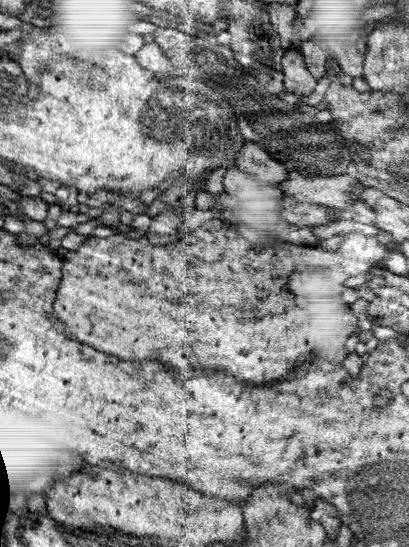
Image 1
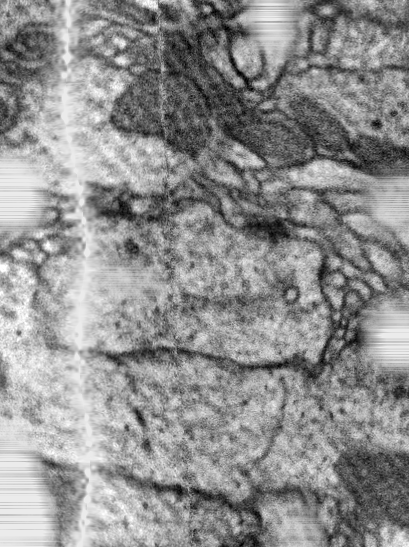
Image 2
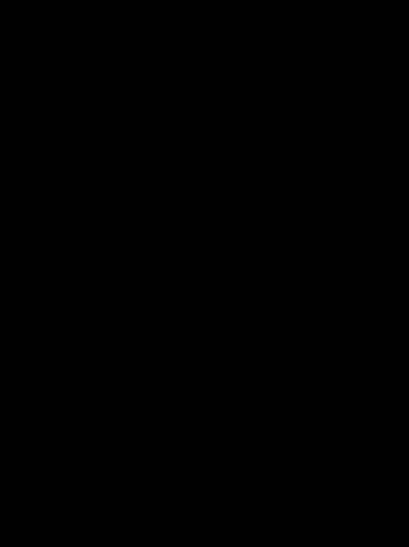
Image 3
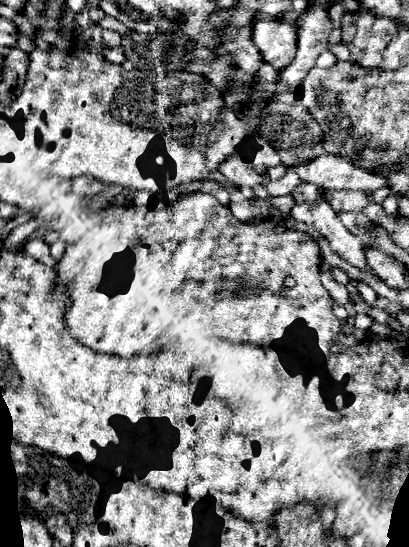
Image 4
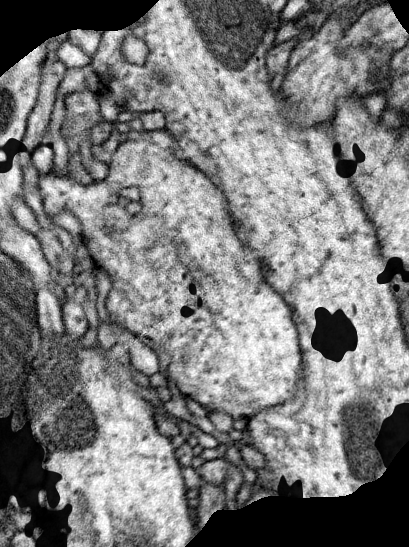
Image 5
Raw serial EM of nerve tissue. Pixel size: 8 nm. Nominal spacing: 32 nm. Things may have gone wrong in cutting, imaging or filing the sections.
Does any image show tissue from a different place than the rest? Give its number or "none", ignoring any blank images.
none

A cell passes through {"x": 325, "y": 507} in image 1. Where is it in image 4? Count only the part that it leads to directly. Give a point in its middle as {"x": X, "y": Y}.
{"x": 348, "y": 522}

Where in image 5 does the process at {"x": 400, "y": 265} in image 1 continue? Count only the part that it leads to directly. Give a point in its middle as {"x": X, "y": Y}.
{"x": 41, "y": 158}

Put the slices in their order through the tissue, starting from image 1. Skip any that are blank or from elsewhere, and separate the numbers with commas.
1, 5, 2, 4

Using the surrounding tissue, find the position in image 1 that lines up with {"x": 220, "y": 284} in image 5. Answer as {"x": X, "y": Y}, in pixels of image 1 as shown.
{"x": 183, "y": 324}

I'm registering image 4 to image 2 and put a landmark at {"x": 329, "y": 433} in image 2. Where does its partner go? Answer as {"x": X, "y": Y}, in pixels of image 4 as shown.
{"x": 332, "y": 427}

